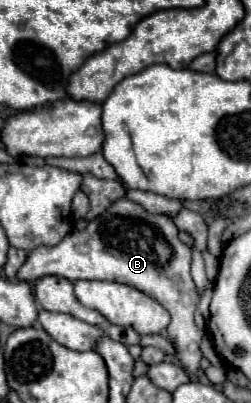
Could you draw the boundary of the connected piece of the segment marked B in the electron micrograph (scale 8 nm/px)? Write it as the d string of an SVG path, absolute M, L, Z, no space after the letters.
M126 198L112 202L98 218L88 222L84 230L74 230L62 238L56 246L40 246L28 254L26 264L20 268L20 280L36 280L48 274L62 276L70 282L74 280L112 280L122 282L144 294L150 294L158 300L170 314L168 338L176 348L180 364L194 378L194 372L200 368L202 352L200 342L204 330L194 322L194 310L198 304L198 294L194 280L190 276L192 250L178 238L178 226L166 214L150 214L140 204L134 204Z

